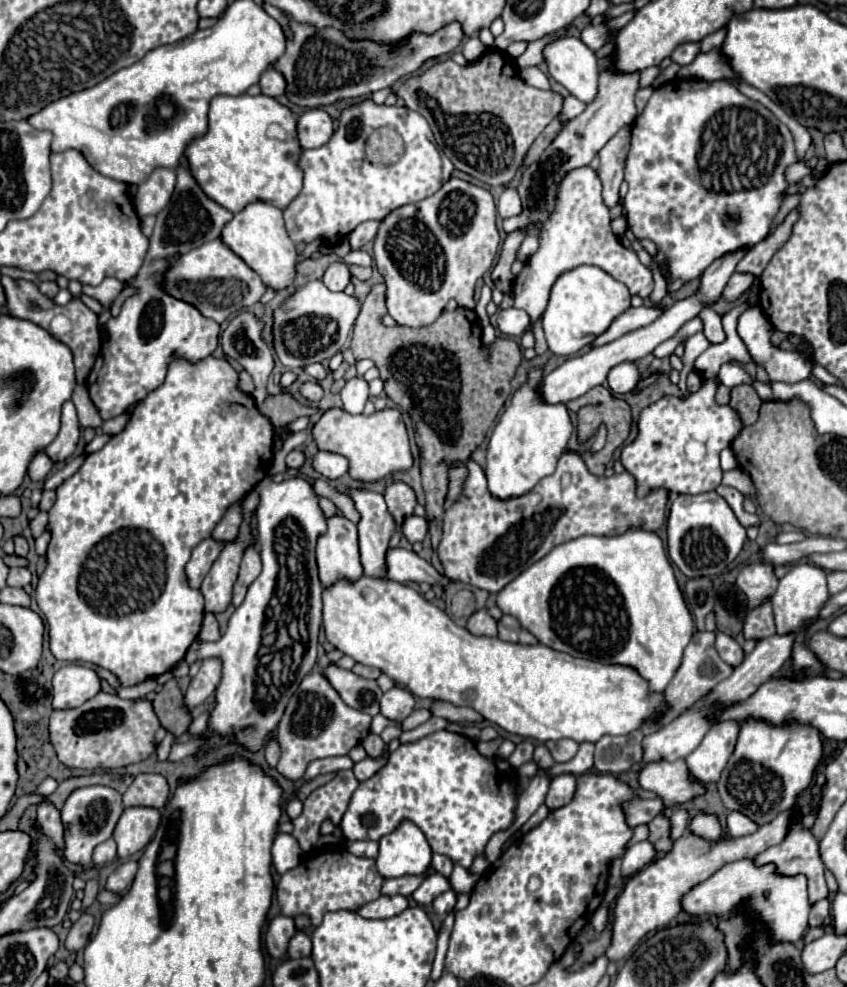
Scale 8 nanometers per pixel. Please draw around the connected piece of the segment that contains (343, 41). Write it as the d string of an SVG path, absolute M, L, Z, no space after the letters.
M290 18L290 28L294 32L294 40L288 40L286 52L274 68L280 70L288 82L288 100L306 108L334 104L340 98L368 96L380 88L392 86L404 74L416 72L428 58L454 52L464 38L462 28L456 22L430 36L414 34L398 48L378 46L376 42L354 42L348 40L340 30L306 26L294 18Z

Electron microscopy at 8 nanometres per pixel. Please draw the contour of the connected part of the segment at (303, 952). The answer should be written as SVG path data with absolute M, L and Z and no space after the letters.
M296 932L296 936L288 944L290 958L304 958L312 954L312 940L304 932Z

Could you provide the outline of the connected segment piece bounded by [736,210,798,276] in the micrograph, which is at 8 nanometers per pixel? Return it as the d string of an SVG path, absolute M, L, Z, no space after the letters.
M792 210L786 220L776 228L776 232L772 236L768 236L766 240L754 244L750 248L750 252L738 262L736 270L738 272L746 272L746 274L752 274L752 276L760 276L764 272L764 268L768 266L772 254L782 246L782 242L786 242L786 238L790 236L790 230L792 230L792 224L798 220L798 210Z

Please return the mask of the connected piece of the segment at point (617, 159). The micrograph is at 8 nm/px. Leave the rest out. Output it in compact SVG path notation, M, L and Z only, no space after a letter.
M624 126L598 152L600 156L598 176L604 186L604 204L608 208L616 206L620 200L618 190L624 180L624 162L626 162L628 148L630 148L630 126Z

